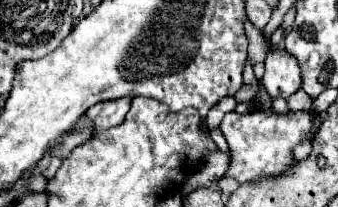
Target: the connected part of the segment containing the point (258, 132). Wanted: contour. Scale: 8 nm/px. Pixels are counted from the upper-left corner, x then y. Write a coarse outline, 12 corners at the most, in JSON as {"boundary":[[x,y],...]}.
{"boundary":[[230,111],[224,175],[272,179],[312,141],[312,111]]}

